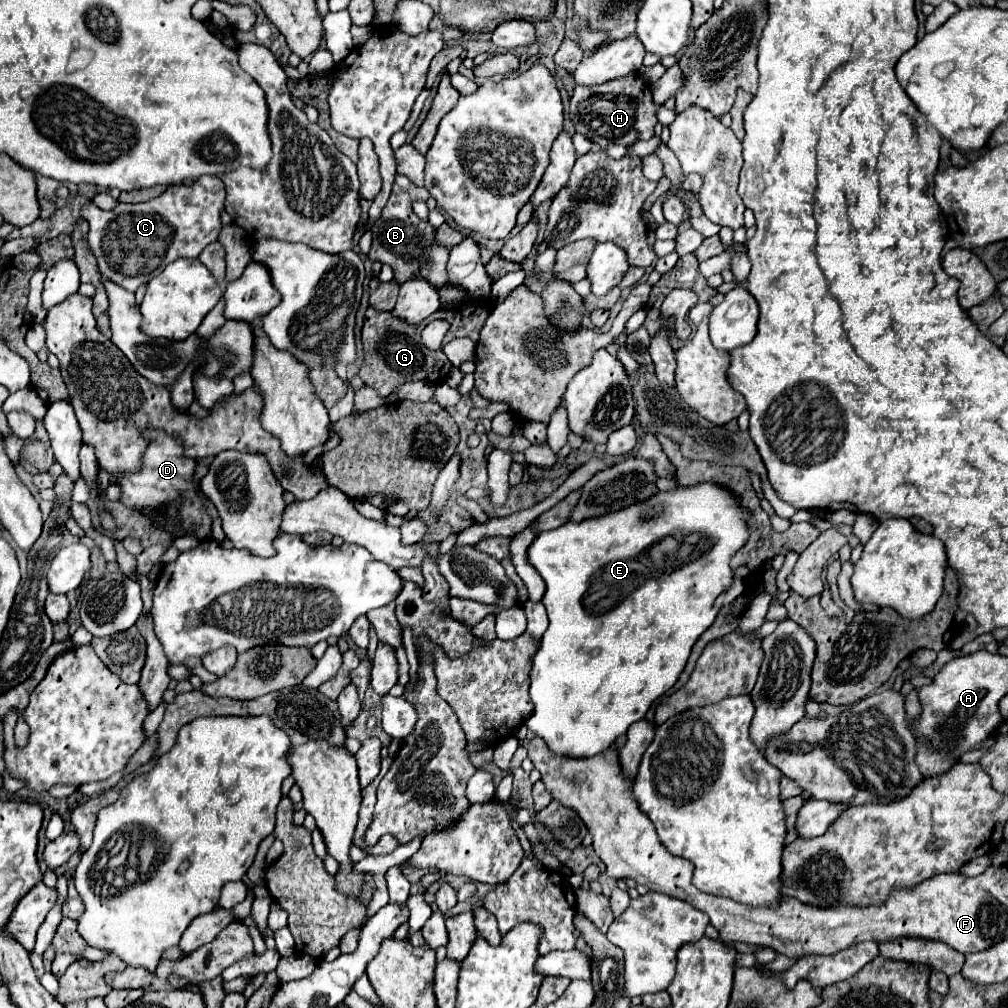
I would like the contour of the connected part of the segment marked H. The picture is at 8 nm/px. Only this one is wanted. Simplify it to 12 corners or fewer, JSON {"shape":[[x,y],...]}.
{"shape":[[638,73],[576,85],[570,117],[600,147],[654,137]]}

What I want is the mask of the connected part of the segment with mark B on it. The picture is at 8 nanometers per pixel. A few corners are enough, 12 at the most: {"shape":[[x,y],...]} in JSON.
{"shape":[[396,175],[372,227],[370,259],[398,283],[428,277],[440,289],[448,249],[418,219],[430,193]]}

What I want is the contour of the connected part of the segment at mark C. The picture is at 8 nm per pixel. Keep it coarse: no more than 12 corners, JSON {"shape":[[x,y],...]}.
{"shape":[[202,177],[112,211],[88,203],[100,273],[134,293],[222,231]]}

